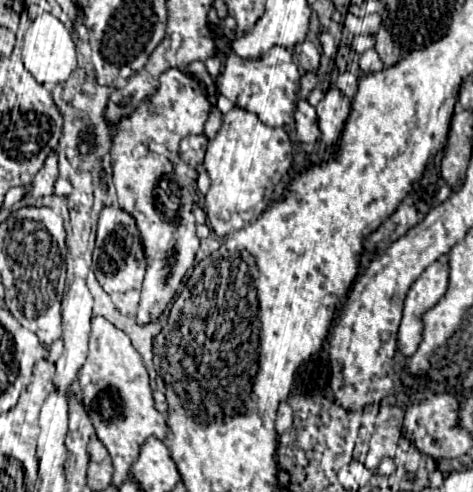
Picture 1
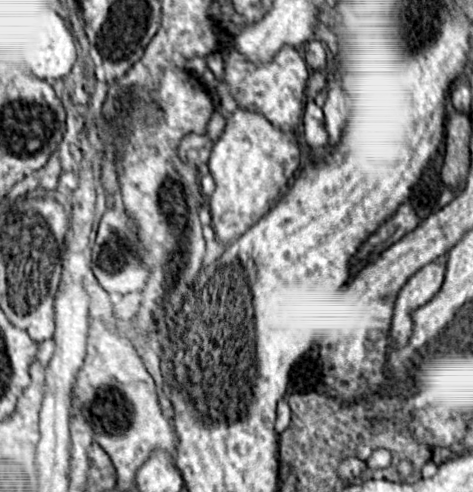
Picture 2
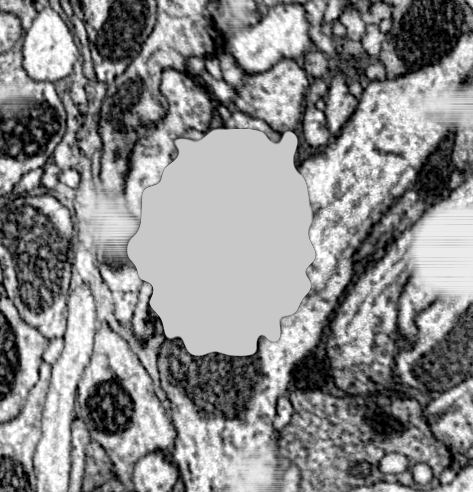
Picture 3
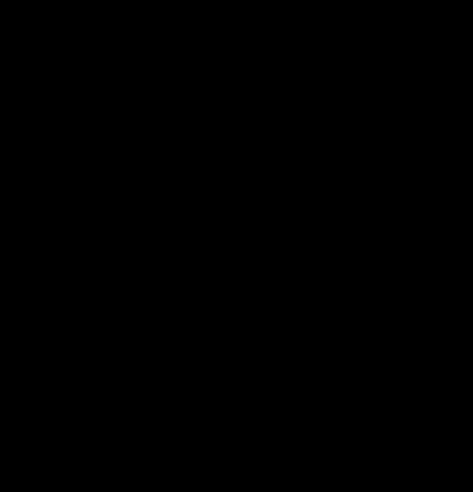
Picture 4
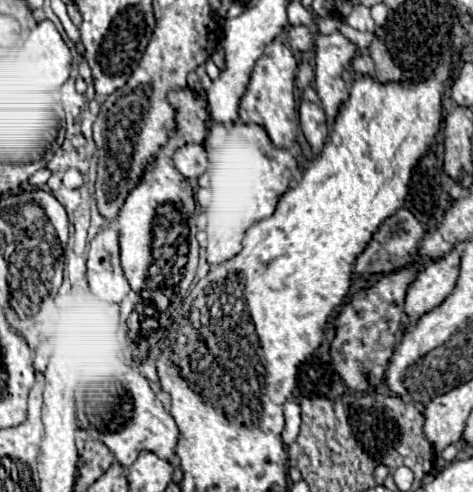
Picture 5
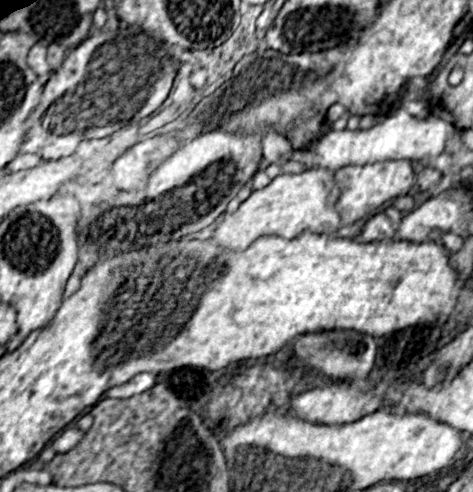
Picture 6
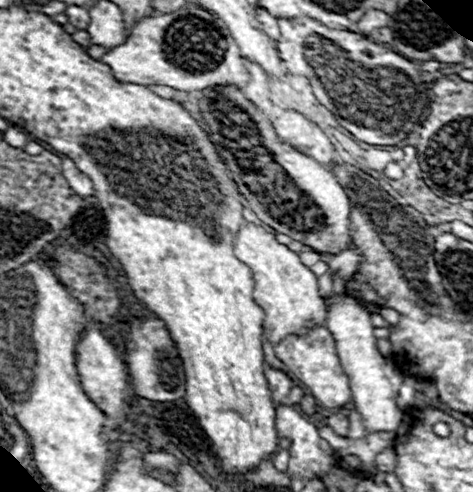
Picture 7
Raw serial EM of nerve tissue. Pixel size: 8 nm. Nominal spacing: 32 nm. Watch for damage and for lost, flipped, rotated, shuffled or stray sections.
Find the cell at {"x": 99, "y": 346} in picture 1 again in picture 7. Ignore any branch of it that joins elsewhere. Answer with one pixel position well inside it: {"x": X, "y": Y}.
{"x": 190, "y": 49}

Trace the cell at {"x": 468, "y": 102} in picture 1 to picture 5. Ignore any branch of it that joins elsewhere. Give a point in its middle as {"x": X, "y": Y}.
{"x": 464, "y": 90}

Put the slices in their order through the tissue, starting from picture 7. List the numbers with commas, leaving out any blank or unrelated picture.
7, 6, 5, 3, 2, 1

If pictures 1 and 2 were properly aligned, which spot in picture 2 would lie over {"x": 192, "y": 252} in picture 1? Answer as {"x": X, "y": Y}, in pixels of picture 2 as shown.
{"x": 198, "y": 256}

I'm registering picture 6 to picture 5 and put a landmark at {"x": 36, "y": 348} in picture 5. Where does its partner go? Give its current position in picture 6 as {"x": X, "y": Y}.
{"x": 27, "y": 152}

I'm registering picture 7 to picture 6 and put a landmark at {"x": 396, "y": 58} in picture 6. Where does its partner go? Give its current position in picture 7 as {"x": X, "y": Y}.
{"x": 452, "y": 361}

